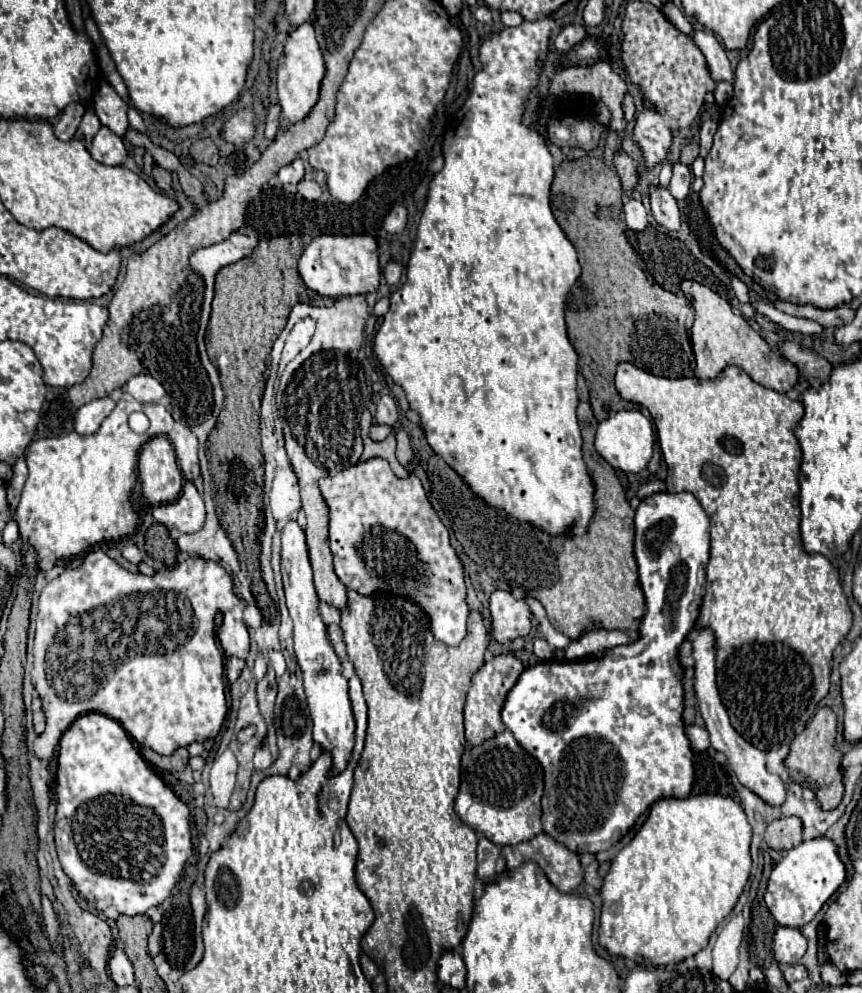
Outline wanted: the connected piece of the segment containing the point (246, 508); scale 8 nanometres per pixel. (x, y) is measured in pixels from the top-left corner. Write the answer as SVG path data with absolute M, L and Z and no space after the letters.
M281 235L261 239L253 253L237 263L225 265L215 275L215 297L207 325L205 345L211 363L217 367L225 391L225 407L207 439L207 459L215 483L215 505L219 523L235 545L241 567L249 567L253 597L265 619L271 619L275 603L263 587L257 561L257 535L263 527L263 453L259 431L259 409L265 379L269 371L271 345L285 327L287 311L303 301L315 305L317 293L307 289L297 271L297 259L303 251L299 235Z

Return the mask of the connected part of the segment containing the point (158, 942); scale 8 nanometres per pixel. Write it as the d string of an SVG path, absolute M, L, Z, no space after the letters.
M157 921L153 927L153 933L149 935L149 953L155 957L162 950L162 924Z

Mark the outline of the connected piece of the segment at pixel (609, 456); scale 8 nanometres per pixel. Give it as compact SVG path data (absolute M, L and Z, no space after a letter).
M637 409L617 411L613 417L599 423L597 435L595 435L595 451L613 469L619 469L623 473L639 473L641 469L645 469L653 455L653 443L655 443L653 425L651 425L649 417Z

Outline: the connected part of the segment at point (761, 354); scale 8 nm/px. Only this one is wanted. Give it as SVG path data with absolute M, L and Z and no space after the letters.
M683 281L681 291L685 297L691 301L695 309L695 323L691 327L691 345L695 353L695 375L701 379L713 379L717 377L727 365L737 365L741 367L755 383L769 387L779 393L787 393L789 389L795 387L797 383L797 367L789 363L779 351L777 355L773 349L765 343L765 339L751 329L751 325L735 315L731 311L731 305L721 299L715 291L709 287L697 283L697 281Z

